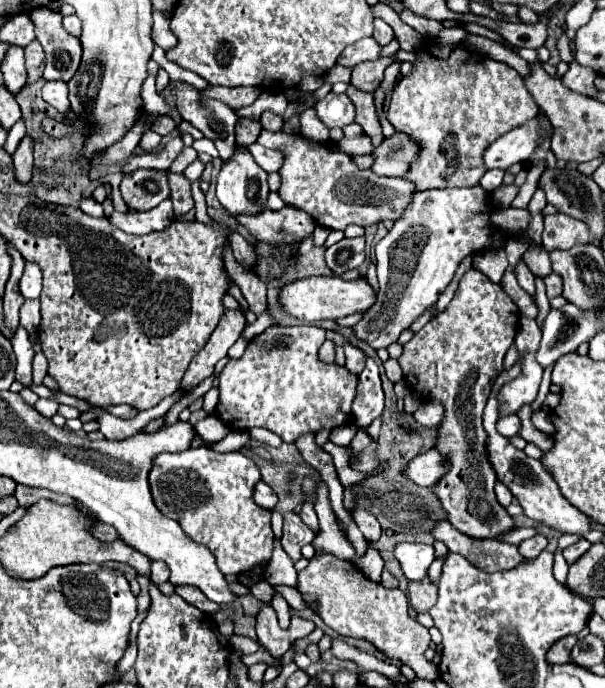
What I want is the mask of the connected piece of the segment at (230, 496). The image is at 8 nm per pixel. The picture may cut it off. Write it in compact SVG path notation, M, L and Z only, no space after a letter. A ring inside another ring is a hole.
M190 448L176 454L158 454L150 472L150 490L158 510L176 520L186 536L198 544L210 548L222 574L248 574L256 566L264 566L272 558L274 532L270 526L272 510L260 508L254 502L254 488L262 482L262 474L252 458L240 452L214 452L210 448Z

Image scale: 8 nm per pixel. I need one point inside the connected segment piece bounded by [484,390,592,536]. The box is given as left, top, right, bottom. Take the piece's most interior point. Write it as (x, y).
(536, 491)

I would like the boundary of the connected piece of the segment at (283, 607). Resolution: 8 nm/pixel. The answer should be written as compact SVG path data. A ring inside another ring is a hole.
M276 592L270 604L272 604L272 608L274 608L276 614L278 614L280 626L284 626L284 630L286 630L286 628L290 626L290 606L288 606L288 602L284 600L284 596L282 596L280 592Z

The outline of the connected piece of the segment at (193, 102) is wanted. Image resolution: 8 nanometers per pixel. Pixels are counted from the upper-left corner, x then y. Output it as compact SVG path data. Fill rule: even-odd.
M176 82L176 98L178 98L178 114L188 120L192 126L202 130L202 134L214 140L220 158L226 160L232 154L232 132L240 120L240 116L222 102L216 100L200 100L196 90L184 82Z

